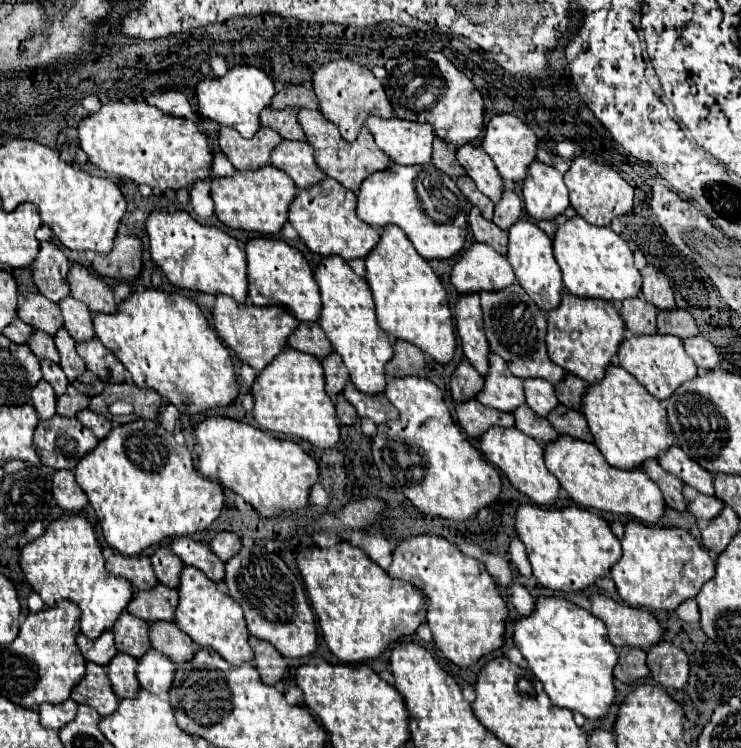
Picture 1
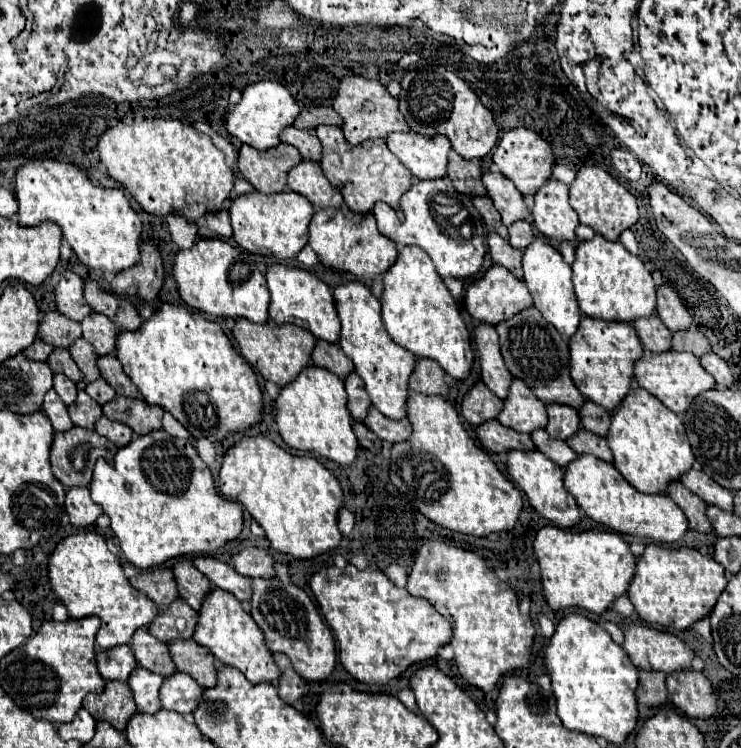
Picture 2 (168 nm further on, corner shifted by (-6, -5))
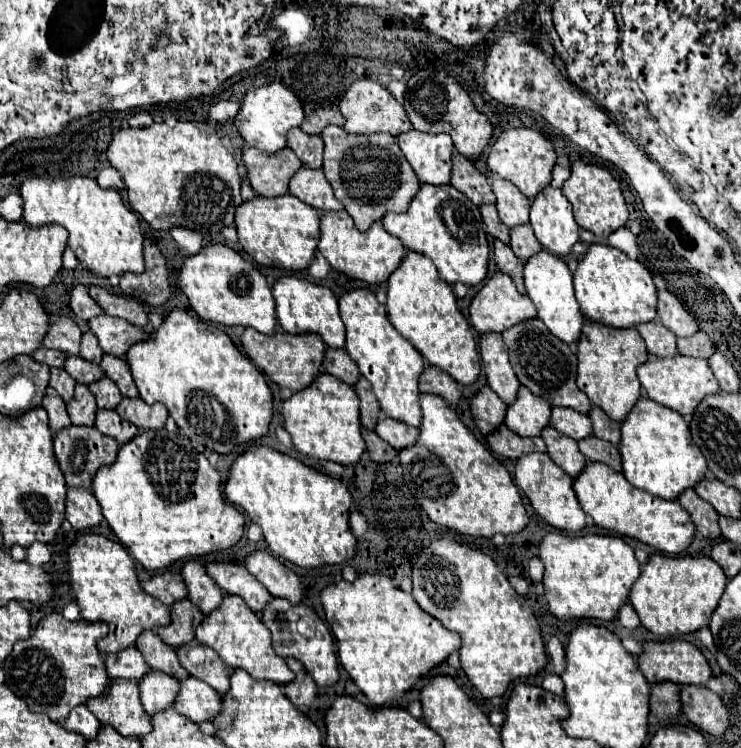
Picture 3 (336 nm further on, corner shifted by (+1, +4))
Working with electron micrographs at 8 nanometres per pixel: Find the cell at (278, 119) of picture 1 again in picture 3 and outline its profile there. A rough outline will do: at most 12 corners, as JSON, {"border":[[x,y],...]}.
{"border":[[299,128],[287,134],[287,146],[303,166],[321,168],[323,140]]}

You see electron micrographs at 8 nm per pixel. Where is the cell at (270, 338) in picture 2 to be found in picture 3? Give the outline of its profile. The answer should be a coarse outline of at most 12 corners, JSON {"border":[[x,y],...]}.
{"border":[[245,328],[243,350],[275,384],[303,390],[321,372],[317,334]]}

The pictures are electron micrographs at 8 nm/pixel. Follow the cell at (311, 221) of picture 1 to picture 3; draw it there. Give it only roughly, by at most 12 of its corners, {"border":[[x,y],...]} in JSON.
{"border":[[323,212],[317,250],[335,270],[385,282],[405,254],[381,222],[359,232]]}

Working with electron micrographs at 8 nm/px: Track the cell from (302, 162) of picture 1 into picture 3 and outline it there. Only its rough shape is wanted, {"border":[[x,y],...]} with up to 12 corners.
{"border":[[301,166],[289,192],[317,210],[343,210],[321,170]]}

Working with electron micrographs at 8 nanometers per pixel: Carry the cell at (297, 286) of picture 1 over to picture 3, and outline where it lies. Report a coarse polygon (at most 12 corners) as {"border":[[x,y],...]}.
{"border":[[299,276],[273,284],[285,332],[315,332],[343,348],[345,328],[327,286]]}

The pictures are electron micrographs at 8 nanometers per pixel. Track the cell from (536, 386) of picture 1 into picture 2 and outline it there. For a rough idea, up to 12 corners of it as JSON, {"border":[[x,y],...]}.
{"border":[[550,405],[546,431],[568,439],[580,429],[576,409]]}

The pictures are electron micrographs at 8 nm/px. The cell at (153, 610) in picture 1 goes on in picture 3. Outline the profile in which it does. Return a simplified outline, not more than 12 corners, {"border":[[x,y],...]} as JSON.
{"border":[[187,598],[171,606],[157,636],[177,648],[195,638],[203,612]]}

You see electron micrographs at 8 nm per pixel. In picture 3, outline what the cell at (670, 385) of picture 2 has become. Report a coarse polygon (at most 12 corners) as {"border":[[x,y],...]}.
{"border":[[651,356],[637,368],[647,398],[691,414],[719,390],[703,358]]}

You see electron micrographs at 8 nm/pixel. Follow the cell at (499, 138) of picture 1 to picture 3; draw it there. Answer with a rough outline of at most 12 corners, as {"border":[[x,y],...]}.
{"border":[[531,128],[505,130],[487,168],[529,200],[551,182],[555,150]]}

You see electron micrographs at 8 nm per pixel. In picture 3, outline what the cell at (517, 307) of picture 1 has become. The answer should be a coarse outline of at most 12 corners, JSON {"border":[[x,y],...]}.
{"border":[[539,318],[503,332],[523,386],[587,414],[573,348]]}

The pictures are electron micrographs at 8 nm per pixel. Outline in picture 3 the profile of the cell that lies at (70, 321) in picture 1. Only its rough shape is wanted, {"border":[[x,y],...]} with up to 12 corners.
{"border":[[107,314],[89,320],[105,354],[119,358],[145,330]]}

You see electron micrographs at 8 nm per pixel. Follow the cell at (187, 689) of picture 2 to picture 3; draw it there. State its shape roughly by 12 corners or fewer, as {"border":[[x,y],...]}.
{"border":[[189,676],[173,708],[193,722],[211,720],[221,696]]}

